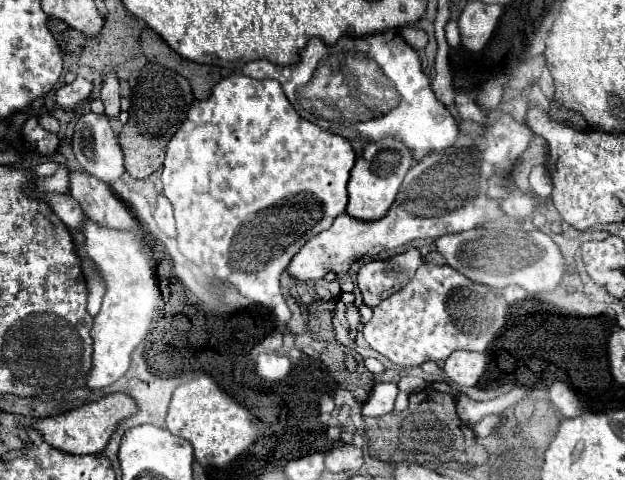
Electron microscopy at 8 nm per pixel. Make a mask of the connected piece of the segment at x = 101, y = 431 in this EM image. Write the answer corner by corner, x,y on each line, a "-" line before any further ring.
110,393
102,397
100,401
82,405
74,411
62,413
58,417
46,417
34,421
34,427
42,431
44,441
48,441
52,447
58,447
66,453
76,453
76,455
88,455
88,453
102,453
104,447
110,441
110,435
118,429
118,423
136,415
138,405
130,395
124,393

